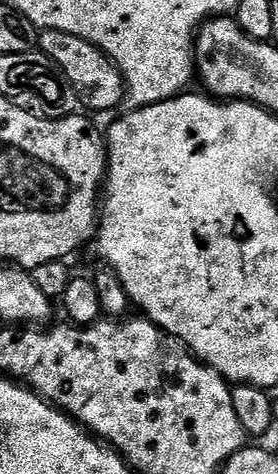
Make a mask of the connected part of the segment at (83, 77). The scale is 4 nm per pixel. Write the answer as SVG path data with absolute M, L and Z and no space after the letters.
M47 29L40 34L39 49L64 71L65 78L71 83L78 102L84 108L86 105L97 113L105 113L126 100L125 81L121 78L121 72L112 59L90 41L84 41L79 35L71 35L67 31Z

